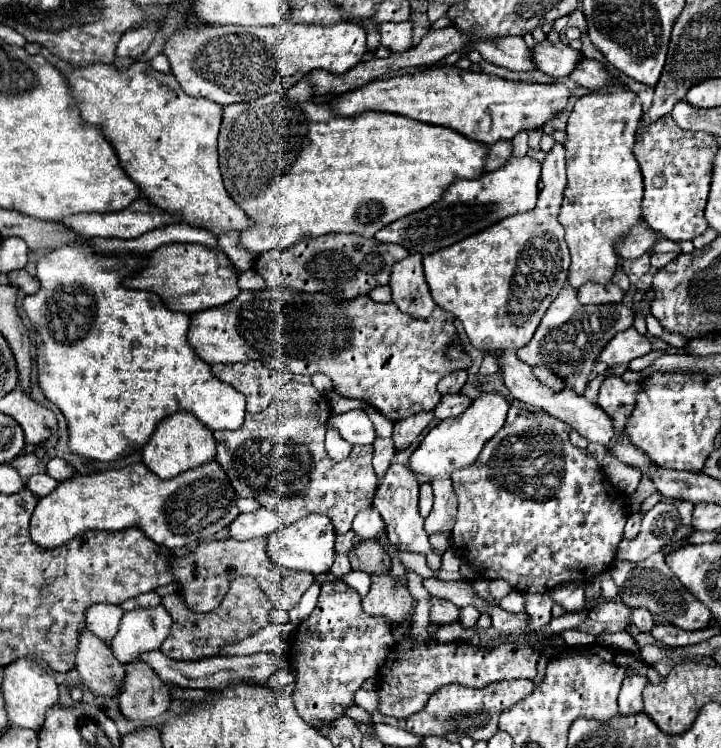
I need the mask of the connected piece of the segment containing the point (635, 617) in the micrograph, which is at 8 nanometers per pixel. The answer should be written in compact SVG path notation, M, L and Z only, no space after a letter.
M632 610L632 624L640 630L640 632L650 632L654 628L654 618L650 612L646 610Z

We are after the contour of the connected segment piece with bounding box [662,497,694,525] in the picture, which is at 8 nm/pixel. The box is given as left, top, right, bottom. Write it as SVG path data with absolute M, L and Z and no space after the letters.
M663 497L662 501L665 503L672 503L674 504L680 514L681 520L684 524L689 525L692 522L692 513L694 509L694 505L691 502L677 502L678 500Z

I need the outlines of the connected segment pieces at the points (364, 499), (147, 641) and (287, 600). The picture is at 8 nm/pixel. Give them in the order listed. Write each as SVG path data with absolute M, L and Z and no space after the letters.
M288 382L278 391L272 404L262 412L248 412L246 402L246 420L238 430L220 430L214 432L216 438L216 462L222 466L238 498L256 498L260 506L268 506L284 516L286 524L304 518L306 514L326 514L336 534L346 534L352 528L352 520L360 510L372 508L372 498L378 486L378 476L372 468L372 446L354 446L350 456L342 462L334 462L324 450L324 432L326 418L330 414L328 398L321 394L312 384Z
M162 606L126 612L118 634L110 642L110 650L120 664L134 664L148 650L162 646L170 634L170 626L172 618Z
M252 538L252 540L212 540L212 542L200 542L196 550L192 550L188 556L176 558L174 560L174 576L182 584L182 596L186 604L196 610L196 612L210 612L218 606L218 602L224 598L228 584L238 578L238 576L252 576L262 592L268 596L268 600L282 608L282 610L292 610L302 594L312 586L314 576L310 572L298 572L298 570L286 570L272 562L266 554L266 538Z

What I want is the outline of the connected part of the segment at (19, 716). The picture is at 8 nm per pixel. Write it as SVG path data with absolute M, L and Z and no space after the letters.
M18 658L4 668L2 694L4 694L4 700L6 700L6 710L8 710L10 720L16 726L30 728L30 730L36 730L36 732L42 728L46 710L50 710L58 704L58 684L56 684L56 680L38 662L26 660L26 658Z

